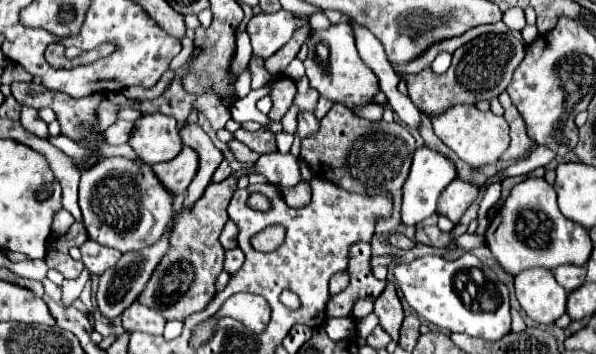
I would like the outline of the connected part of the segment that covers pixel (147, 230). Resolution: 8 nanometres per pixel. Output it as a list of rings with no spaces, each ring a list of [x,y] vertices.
[[[108,157],[92,167],[92,171],[82,171],[80,209],[88,237],[104,247],[118,249],[120,253],[140,251],[158,243],[170,223],[174,199],[176,195],[172,195],[152,167],[142,161],[136,163],[124,157]]]

